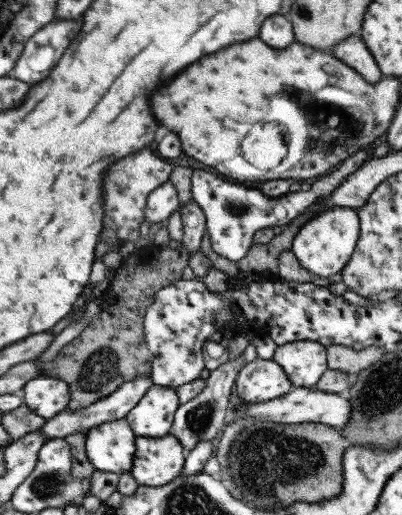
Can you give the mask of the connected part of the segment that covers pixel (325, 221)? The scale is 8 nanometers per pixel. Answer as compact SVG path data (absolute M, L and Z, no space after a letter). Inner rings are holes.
M337 206L320 211L308 220L293 237L292 253L300 265L312 275L330 277L341 273L354 253L360 235L360 224L357 210L350 207Z

